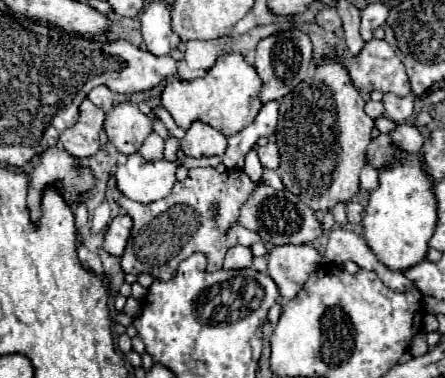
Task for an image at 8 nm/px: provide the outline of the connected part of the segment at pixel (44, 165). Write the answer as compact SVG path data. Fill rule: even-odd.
M50 148L40 154L38 164L30 174L28 188L28 208L32 220L40 218L40 198L46 186L54 184L64 200L74 208L80 200L80 194L94 188L94 176L88 168L74 168L72 156L62 148Z

